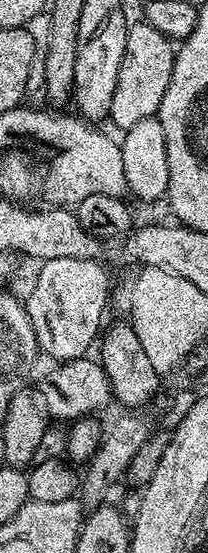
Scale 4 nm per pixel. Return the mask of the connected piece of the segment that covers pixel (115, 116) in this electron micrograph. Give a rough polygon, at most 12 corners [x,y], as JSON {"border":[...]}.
{"border":[[150,22],[127,32],[108,121],[154,117],[174,43]]}

